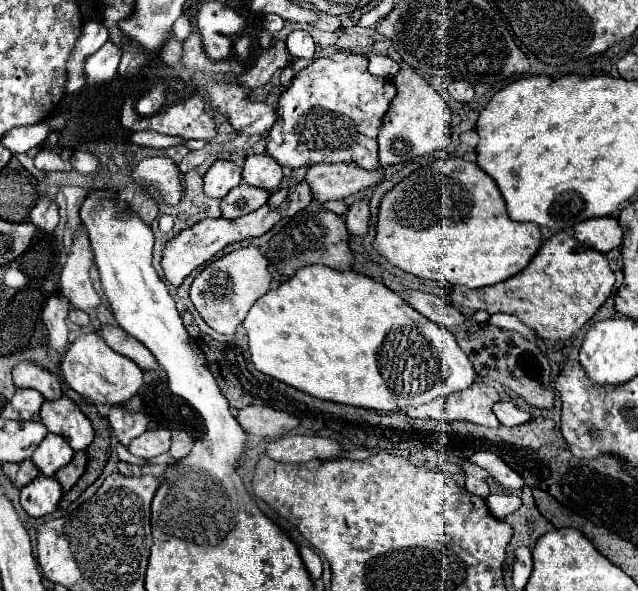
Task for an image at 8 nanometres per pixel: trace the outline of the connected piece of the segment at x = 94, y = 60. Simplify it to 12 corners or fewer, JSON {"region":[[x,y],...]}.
{"region":[[105,42],[85,62],[85,86],[111,84],[119,46]]}

